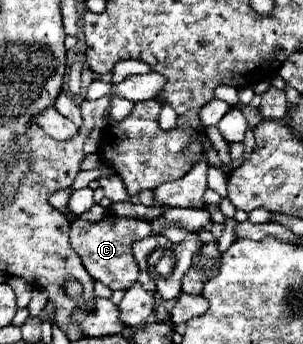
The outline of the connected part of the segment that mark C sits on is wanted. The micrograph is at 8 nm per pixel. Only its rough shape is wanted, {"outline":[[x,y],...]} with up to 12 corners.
{"outline":[[76,218],[70,244],[88,274],[128,290],[140,268],[132,242],[150,222]]}

